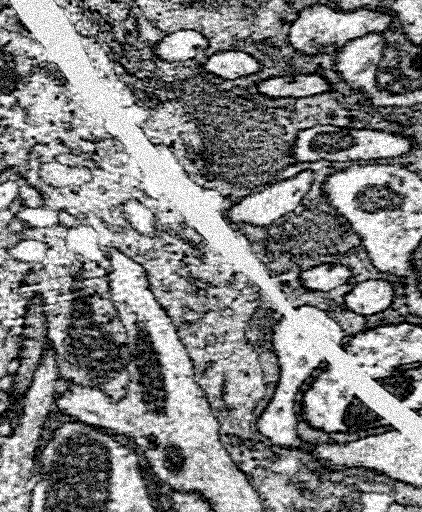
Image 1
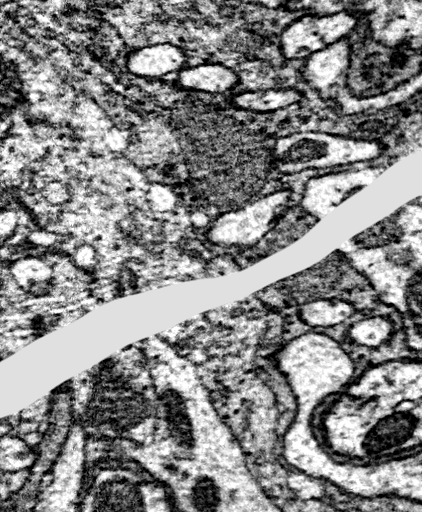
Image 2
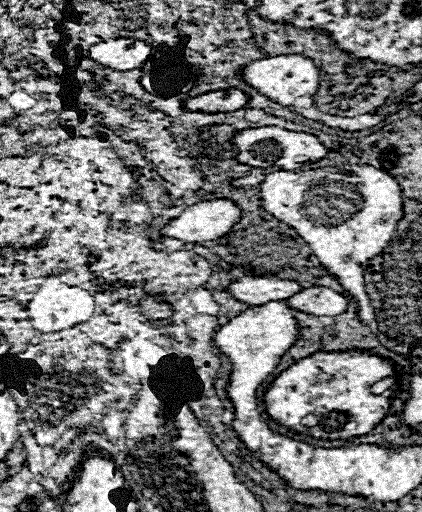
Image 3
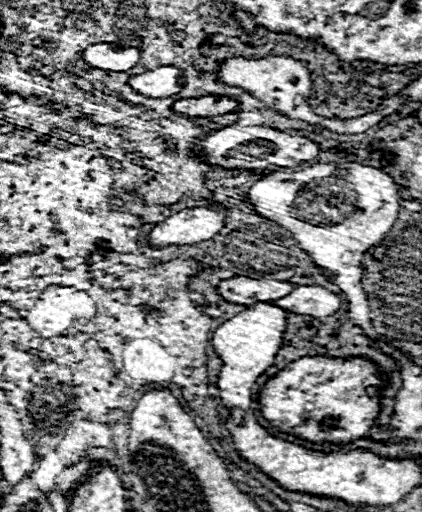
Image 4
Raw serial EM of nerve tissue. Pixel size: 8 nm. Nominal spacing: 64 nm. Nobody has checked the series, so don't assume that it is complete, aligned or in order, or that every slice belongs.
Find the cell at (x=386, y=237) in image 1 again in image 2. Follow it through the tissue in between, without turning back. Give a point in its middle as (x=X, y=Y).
(x=390, y=267)

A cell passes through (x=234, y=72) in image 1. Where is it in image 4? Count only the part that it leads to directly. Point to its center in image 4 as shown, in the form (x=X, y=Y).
(x=165, y=82)

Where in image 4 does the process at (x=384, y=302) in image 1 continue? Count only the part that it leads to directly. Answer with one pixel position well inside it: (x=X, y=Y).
(x=314, y=301)

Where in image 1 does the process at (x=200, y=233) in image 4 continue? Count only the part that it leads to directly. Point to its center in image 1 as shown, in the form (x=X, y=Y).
(x=281, y=199)

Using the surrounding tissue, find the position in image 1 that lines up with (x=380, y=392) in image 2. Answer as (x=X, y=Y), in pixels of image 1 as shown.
(x=367, y=358)

